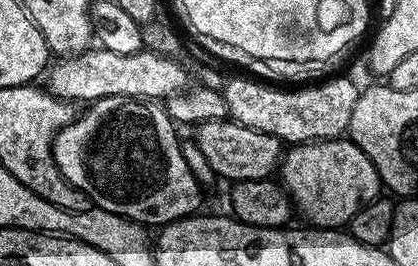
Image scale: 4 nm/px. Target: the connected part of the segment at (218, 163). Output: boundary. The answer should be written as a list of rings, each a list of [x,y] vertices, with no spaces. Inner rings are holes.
[[[228,118],[207,120],[196,128],[195,140],[200,152],[207,157],[207,162],[217,177],[236,181],[242,179],[266,179],[278,170],[283,158],[283,144],[280,139],[255,129],[247,129],[241,123]]]

